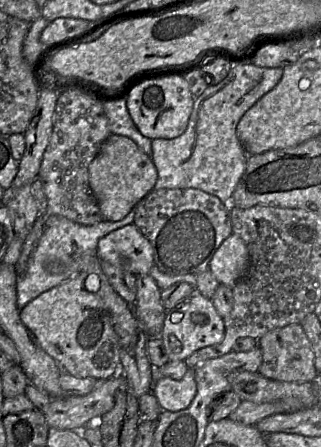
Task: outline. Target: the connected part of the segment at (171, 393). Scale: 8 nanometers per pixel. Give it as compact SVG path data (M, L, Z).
M188 368L184 377L173 380L159 377L153 384L153 393L162 410L177 412L189 407L197 392L194 368Z

